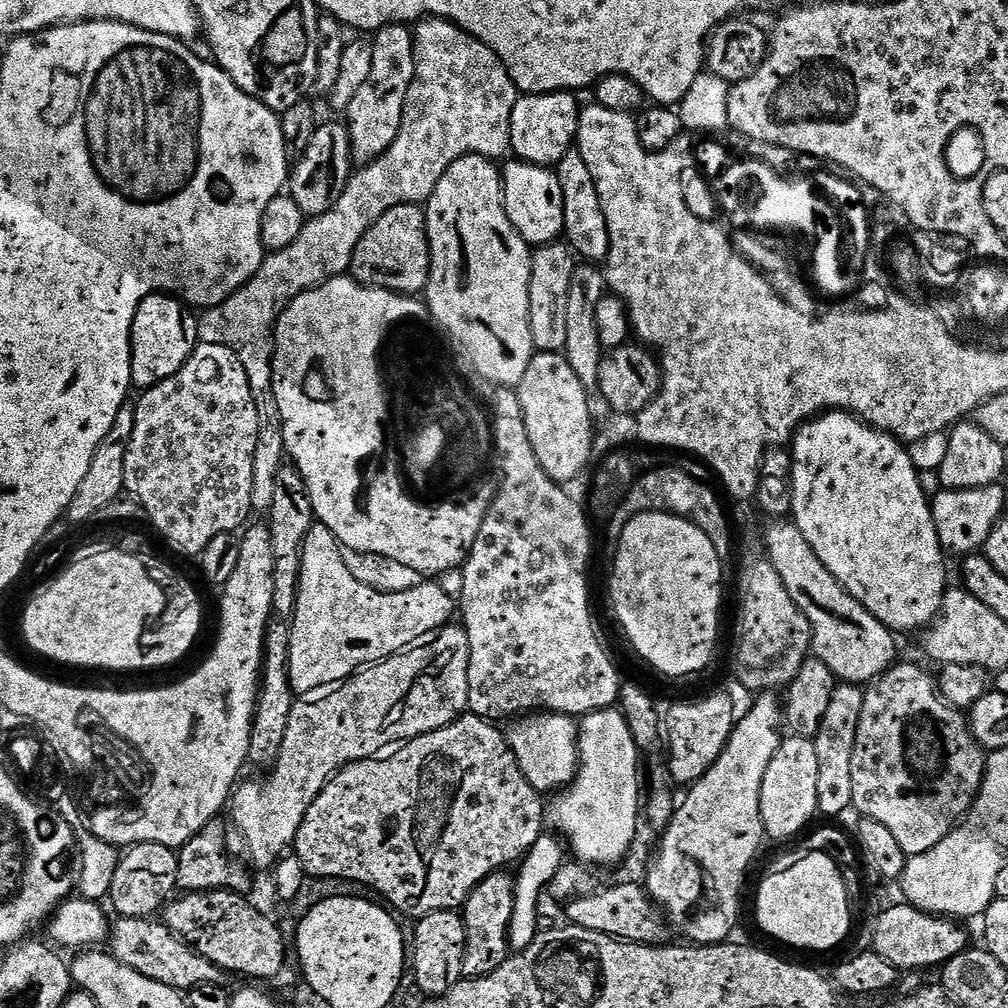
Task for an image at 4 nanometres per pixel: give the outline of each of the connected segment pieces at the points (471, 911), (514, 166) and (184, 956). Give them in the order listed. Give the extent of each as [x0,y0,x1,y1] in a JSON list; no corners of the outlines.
[[462,871,515,976],[502,158,564,246],[110,916,226,990]]

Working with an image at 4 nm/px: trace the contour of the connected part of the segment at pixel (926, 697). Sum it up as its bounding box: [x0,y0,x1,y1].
[852,662,985,856]

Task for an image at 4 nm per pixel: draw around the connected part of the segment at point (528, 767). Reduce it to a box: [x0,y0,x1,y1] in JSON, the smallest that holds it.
[507,713,579,794]

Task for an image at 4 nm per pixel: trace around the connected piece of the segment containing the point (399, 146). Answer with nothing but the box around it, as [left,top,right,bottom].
[196,18,518,509]

